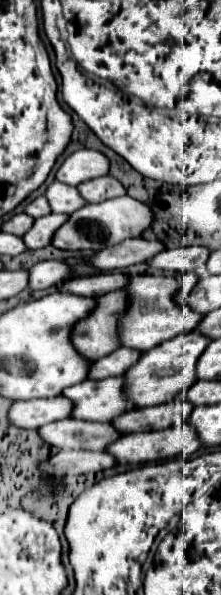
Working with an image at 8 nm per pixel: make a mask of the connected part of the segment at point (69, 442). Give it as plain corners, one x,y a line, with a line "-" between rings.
63,419
43,425
41,437
59,449
89,449
101,451
111,445
121,433
111,423
91,423
81,419

